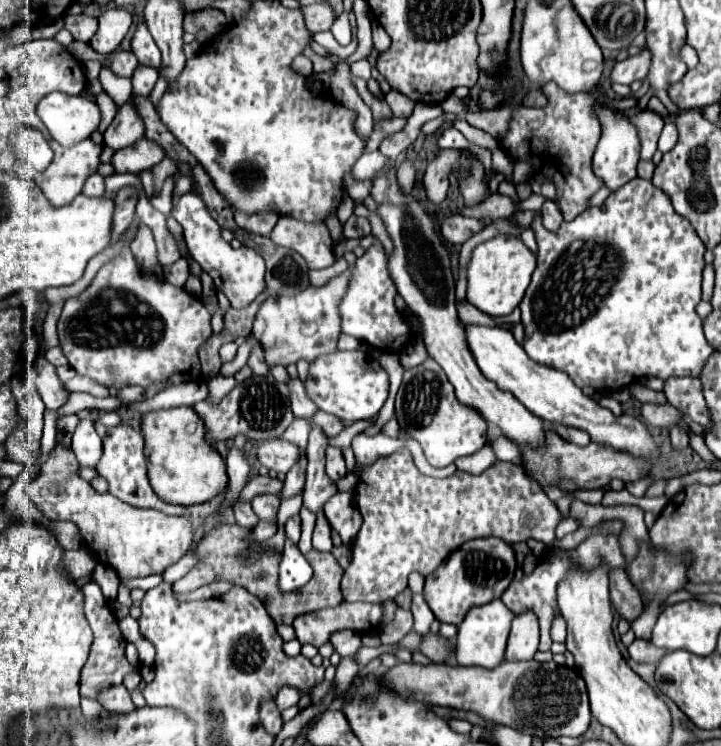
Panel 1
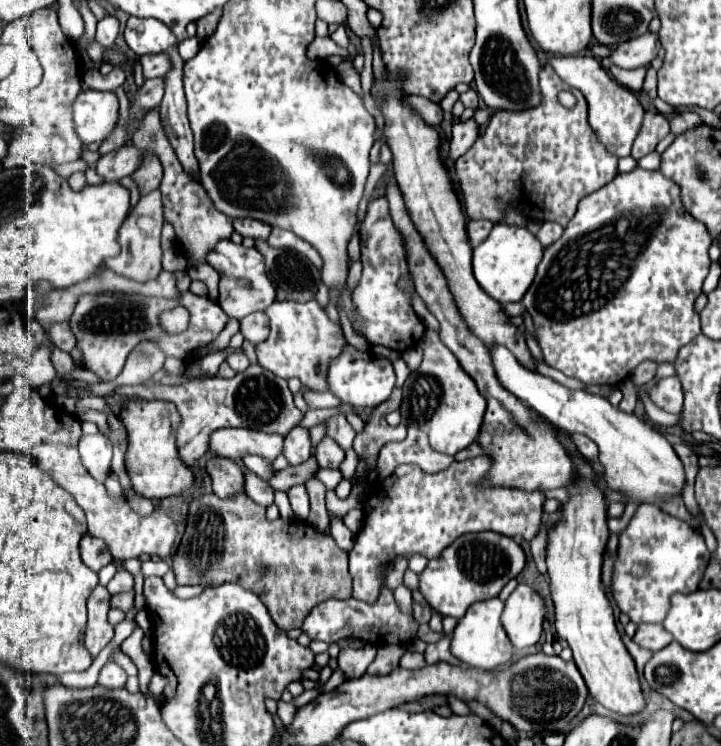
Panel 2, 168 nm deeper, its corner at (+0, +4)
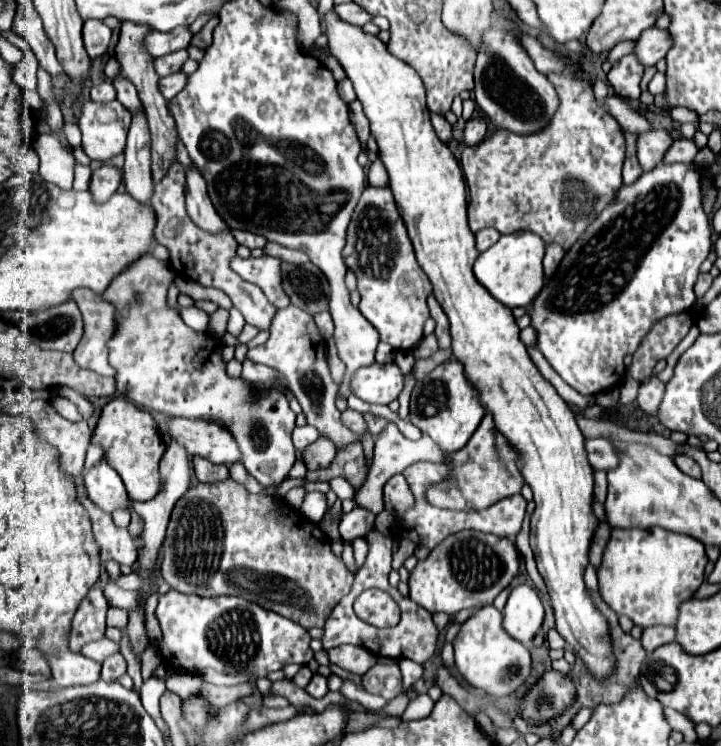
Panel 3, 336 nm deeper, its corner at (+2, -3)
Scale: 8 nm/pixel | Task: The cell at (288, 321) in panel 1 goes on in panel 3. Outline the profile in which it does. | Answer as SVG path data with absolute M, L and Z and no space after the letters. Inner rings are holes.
M291 304L283 310L277 310L269 330L271 330L269 340L257 348L251 348L247 352L247 358L251 358L253 362L259 362L259 364L273 366L283 374L289 380L289 388L291 388L293 396L299 400L299 404L307 416L307 424L315 426L319 430L319 434L325 436L327 440L331 440L339 450L345 448L347 444L359 442L361 438L343 426L341 414L335 406L335 396L337 396L339 388L331 380L329 366L325 360L325 342L321 342L323 338L319 334L319 328L313 322L313 316Z

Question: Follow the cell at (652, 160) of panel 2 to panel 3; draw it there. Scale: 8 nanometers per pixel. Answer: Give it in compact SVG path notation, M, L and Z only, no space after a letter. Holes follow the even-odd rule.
M679 138L679 140L673 140L667 156L665 156L665 162L671 164L671 162L693 162L695 154L697 154L697 146L693 140L687 140L687 138Z

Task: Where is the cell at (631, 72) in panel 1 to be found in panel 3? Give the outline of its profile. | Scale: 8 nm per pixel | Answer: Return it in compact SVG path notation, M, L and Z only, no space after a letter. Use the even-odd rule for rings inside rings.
M653 26L639 36L635 54L639 62L643 62L643 66L655 66L661 58L665 58L671 46L673 46L673 40L671 40L669 30L661 30Z

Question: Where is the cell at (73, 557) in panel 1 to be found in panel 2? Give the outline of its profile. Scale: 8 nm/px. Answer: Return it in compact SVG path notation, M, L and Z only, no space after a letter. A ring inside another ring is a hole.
M85 535L79 543L79 549L81 549L81 559L83 563L93 569L93 571L99 571L101 567L109 565L111 557L109 557L109 551L105 547L105 543L101 539L95 539L91 535Z

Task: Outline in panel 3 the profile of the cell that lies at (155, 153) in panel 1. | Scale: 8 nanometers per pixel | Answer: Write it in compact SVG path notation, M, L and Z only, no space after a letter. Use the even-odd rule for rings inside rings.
M103 164L101 168L97 168L89 182L89 190L91 190L91 196L95 198L95 202L109 200L117 192L121 178L123 178L123 174L115 166Z

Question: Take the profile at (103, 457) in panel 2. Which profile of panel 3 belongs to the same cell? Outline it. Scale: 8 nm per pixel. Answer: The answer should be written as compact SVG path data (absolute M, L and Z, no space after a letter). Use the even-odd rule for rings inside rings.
M105 460L85 472L83 480L89 500L103 512L111 514L115 510L129 510L129 496L125 492L125 486L119 474Z

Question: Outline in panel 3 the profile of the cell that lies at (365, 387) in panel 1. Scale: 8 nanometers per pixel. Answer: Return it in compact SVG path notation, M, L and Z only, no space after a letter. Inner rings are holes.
M371 364L353 374L353 394L371 404L389 404L403 390L403 372L397 364Z

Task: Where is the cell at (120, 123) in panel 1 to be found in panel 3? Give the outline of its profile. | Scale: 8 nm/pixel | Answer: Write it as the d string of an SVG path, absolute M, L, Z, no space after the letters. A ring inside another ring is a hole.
M175 72L175 74L159 80L159 88L167 100L177 96L185 86L187 86L187 74L185 72Z

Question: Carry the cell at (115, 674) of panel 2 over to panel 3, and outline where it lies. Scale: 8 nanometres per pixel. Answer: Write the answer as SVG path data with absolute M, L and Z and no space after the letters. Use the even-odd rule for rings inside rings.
M115 652L113 656L109 656L109 658L103 660L101 678L103 678L105 682L111 682L111 680L119 678L121 674L125 674L125 670L127 670L127 662L125 662L123 654L121 654L121 652Z

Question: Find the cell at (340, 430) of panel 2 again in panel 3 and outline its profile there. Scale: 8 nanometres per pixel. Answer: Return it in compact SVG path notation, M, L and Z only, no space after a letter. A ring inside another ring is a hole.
M347 408L347 410L341 414L341 420L343 420L343 424L345 424L349 430L353 430L355 434L365 434L365 432L367 432L367 422L365 422L365 418L363 418L361 412L355 412L355 410Z

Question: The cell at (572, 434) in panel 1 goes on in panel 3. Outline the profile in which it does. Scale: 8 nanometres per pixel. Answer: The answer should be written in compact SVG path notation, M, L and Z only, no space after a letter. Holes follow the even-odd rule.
M605 438L587 440L585 448L587 448L587 460L589 460L593 470L605 470L605 472L609 472L619 462L617 448L609 440L605 440Z

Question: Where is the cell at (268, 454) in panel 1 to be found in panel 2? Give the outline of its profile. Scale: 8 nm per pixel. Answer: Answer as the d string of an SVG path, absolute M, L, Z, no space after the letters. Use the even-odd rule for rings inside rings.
M225 429L215 431L211 439L211 451L227 459L241 459L245 453L259 455L267 461L275 461L283 453L283 435L263 433L263 431L245 431L245 429Z

